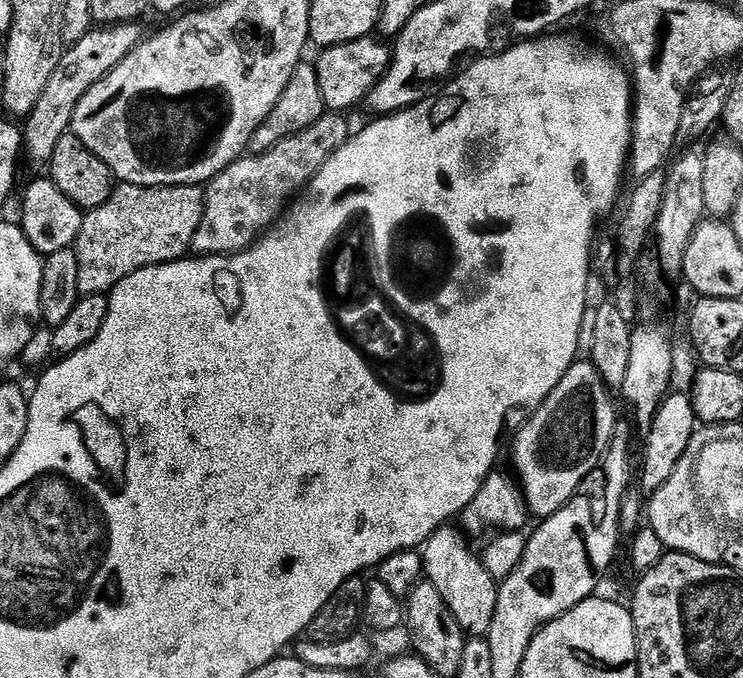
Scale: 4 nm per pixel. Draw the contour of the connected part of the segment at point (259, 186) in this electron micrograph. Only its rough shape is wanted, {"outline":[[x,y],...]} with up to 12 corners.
{"outline":[[340,114],[209,180],[191,251],[251,248],[348,141]]}

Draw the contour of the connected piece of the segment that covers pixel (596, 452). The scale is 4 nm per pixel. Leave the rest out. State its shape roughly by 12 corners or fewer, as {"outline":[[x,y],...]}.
{"outline":[[577,362],[515,433],[533,517],[565,508],[600,467],[616,408]]}

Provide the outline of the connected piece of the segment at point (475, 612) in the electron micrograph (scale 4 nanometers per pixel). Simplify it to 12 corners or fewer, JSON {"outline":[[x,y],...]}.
{"outline":[[453,528],[423,545],[424,576],[461,632],[484,638],[498,586]]}

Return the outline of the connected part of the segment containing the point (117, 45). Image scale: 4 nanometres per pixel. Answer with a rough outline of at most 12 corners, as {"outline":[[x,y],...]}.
{"outline":[[139,23],[69,47],[22,124],[23,159],[47,165],[76,104],[141,42]]}

